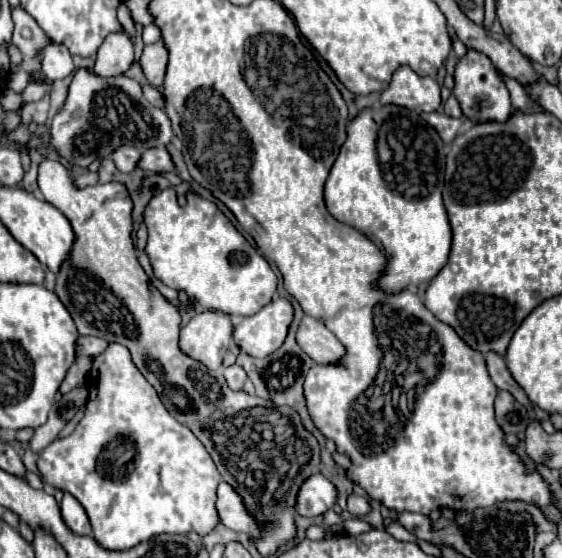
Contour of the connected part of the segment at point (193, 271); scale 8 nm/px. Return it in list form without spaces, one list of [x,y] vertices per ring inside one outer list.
[[[172,187],[156,193],[144,209],[144,223],[148,227],[146,255],[154,269],[154,275],[168,287],[184,291],[190,299],[198,301],[204,309],[220,311],[226,315],[254,315],[272,301],[278,279],[268,261],[244,239],[242,233],[230,223],[230,219],[216,207],[216,203],[200,197],[194,191],[186,193],[188,203],[180,207],[176,203],[176,191]]]

